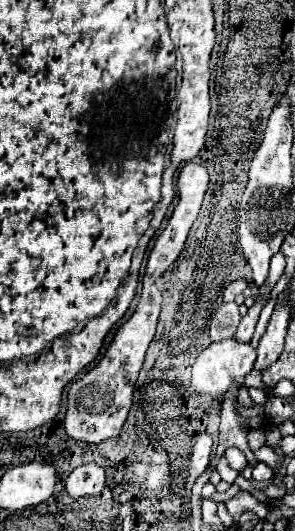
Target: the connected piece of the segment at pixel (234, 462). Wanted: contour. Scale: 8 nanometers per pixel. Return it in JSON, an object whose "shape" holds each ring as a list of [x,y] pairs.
{"shape":[[[228,448],[228,450],[226,450],[226,458],[228,458],[228,464],[230,464],[234,470],[238,470],[238,472],[242,472],[242,470],[248,466],[248,460],[246,460],[244,452],[238,450],[238,448]]]}

